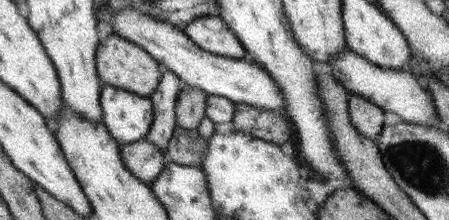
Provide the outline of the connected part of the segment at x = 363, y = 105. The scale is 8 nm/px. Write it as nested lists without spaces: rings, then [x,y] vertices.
[[[352,95],[349,99],[349,114],[353,124],[371,140],[384,128],[384,110],[373,101],[360,95]]]

